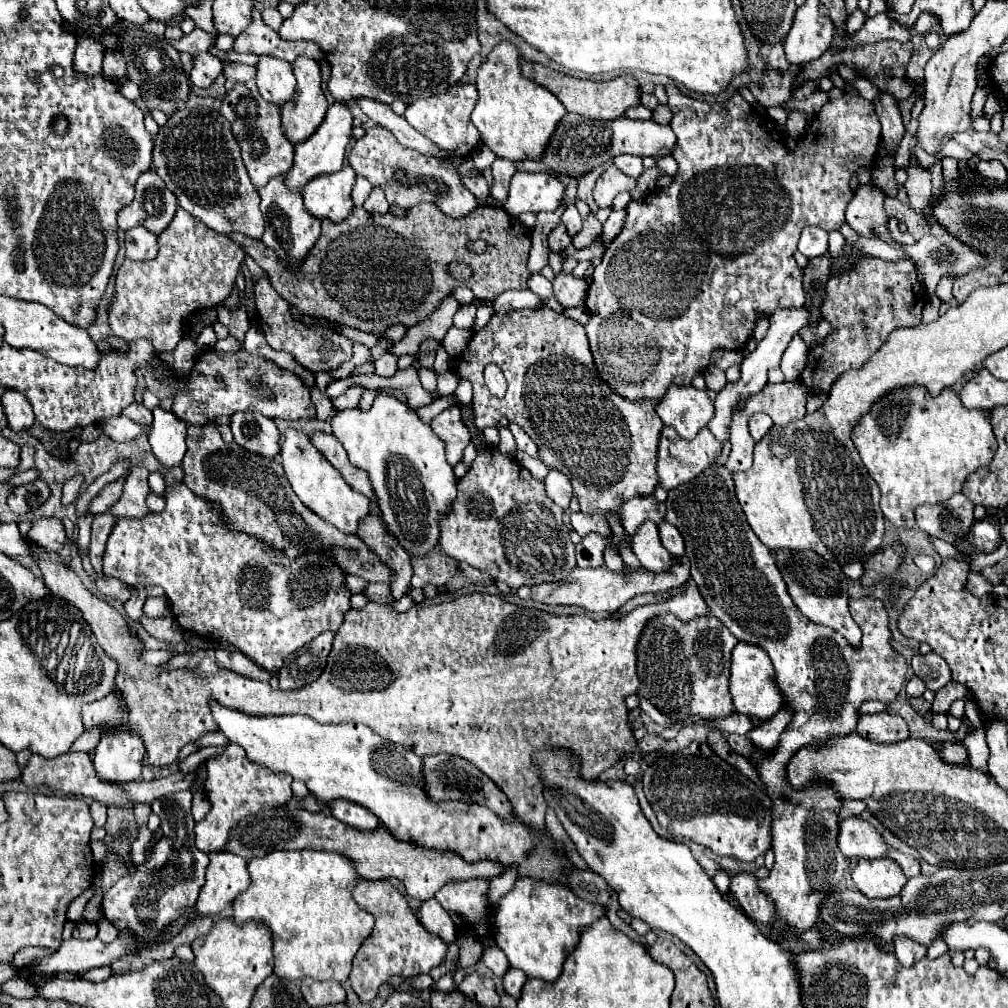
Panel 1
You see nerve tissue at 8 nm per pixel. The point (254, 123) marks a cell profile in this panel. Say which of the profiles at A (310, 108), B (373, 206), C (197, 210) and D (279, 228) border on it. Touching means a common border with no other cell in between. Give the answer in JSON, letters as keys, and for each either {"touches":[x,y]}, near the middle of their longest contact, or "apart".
{"A":{"touches":[283,128]},"B":"apart","C":{"touches":[239,148]},"D":{"touches":[269,179]}}

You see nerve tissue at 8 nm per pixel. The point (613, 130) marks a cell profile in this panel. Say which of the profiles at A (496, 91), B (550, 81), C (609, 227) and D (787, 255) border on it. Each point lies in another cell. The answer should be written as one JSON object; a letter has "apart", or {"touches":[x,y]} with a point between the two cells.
{"A":{"touches":[551,135]},"B":{"touches":[595,119]},"C":"apart","D":{"touches":[675,138]}}

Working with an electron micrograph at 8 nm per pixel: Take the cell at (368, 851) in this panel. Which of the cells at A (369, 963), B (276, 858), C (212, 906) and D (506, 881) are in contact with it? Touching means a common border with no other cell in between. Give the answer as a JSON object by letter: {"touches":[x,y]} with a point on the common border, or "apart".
{"A":{"touches":[375,879]},"B":{"touches":[312,849]},"C":{"touches":[236,854]},"D":{"touches":[496,877]}}

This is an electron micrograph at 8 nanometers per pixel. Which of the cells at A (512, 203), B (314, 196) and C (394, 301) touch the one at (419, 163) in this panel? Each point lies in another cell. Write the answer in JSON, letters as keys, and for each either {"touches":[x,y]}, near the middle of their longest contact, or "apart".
{"A":"apart","B":{"touches":[354,169]},"C":{"touches":[442,211]}}

